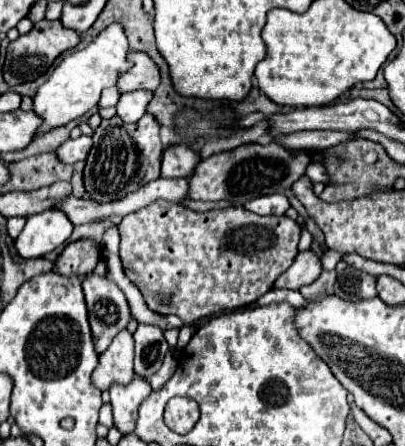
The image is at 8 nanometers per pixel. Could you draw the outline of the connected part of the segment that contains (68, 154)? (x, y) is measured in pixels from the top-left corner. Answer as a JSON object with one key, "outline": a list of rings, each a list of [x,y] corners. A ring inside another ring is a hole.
{"outline":[[[79,136],[77,140],[67,140],[57,148],[57,156],[61,158],[61,162],[65,164],[73,164],[79,160],[85,160],[85,156],[89,154],[93,146],[91,136]]]}

